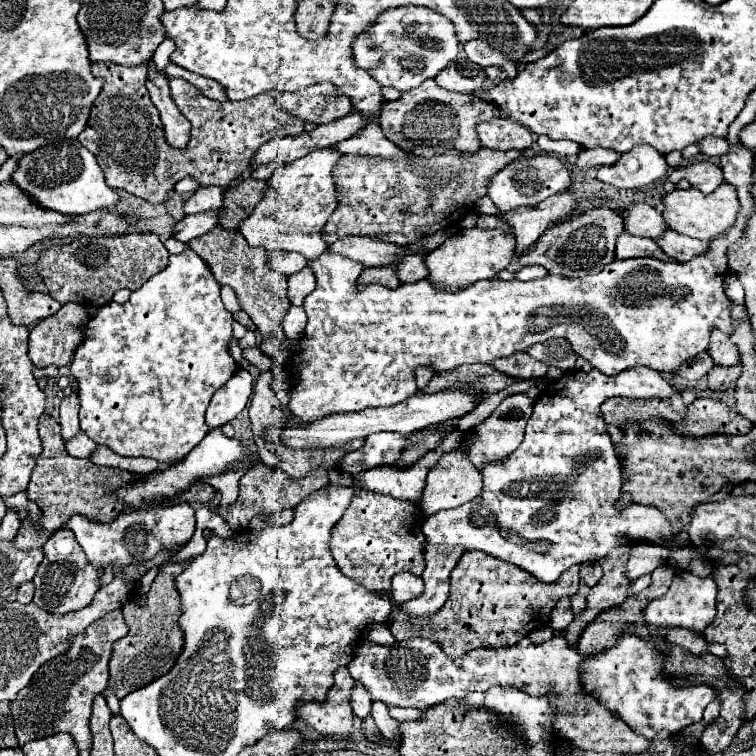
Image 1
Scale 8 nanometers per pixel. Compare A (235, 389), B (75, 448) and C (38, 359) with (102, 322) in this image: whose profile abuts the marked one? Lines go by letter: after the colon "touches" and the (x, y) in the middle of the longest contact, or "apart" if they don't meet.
A: touches (211, 397)
B: touches (89, 437)
C: touches (81, 341)

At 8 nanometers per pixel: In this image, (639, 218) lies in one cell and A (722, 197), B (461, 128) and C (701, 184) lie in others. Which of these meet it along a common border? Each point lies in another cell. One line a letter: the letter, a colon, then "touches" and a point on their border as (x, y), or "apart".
A: touches (664, 219)
B: apart
C: apart

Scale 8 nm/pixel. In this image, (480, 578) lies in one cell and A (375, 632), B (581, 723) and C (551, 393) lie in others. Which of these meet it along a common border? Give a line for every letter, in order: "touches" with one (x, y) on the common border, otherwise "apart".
A: touches (391, 631)
B: touches (466, 652)
C: touches (520, 567)

